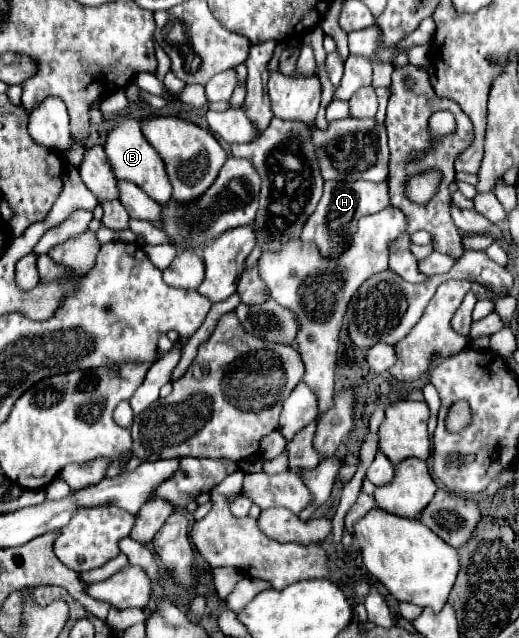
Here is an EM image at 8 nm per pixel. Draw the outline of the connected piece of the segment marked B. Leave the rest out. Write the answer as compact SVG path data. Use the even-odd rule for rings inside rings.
M126 119L124 123L120 123L116 129L112 129L108 133L108 139L106 139L106 147L104 147L110 163L112 163L112 169L114 169L114 175L122 181L130 181L134 185L138 185L146 195L150 195L154 201L158 201L160 205L168 203L172 199L172 185L170 185L170 179L168 179L168 173L166 173L166 167L162 163L162 157L154 151L154 147L146 141L146 137L142 135L140 131L140 125L138 121L132 121L132 119Z

